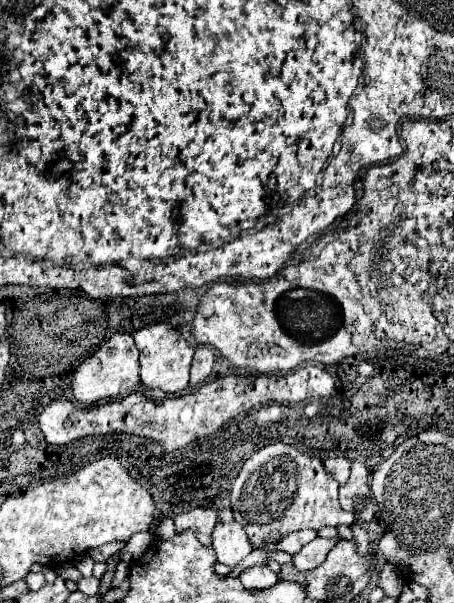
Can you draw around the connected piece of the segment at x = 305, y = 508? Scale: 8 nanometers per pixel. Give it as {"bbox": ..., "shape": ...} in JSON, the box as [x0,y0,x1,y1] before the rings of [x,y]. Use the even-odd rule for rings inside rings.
{"bbox":[231,442,355,550],"shape":[[[273,442],[253,452],[249,460],[241,466],[241,472],[235,482],[235,490],[231,492],[231,508],[235,520],[245,528],[253,548],[257,550],[259,542],[275,542],[285,534],[303,530],[303,528],[323,528],[323,526],[339,526],[355,520],[353,512],[341,508],[337,500],[339,484],[325,470],[321,458],[313,454],[305,454],[293,444]],[[247,480],[247,490],[237,490]]]}

